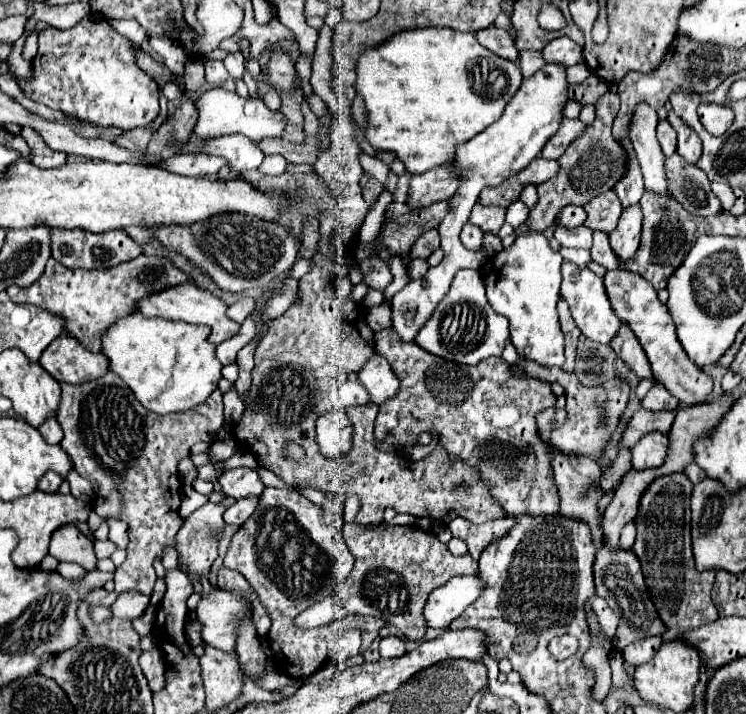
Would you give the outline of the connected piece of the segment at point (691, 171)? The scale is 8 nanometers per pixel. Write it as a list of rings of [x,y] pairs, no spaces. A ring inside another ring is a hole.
[[[675,153],[665,159],[665,175],[669,177],[669,195],[689,213],[699,217],[721,213],[721,203],[713,195],[707,175],[697,165],[687,163]]]

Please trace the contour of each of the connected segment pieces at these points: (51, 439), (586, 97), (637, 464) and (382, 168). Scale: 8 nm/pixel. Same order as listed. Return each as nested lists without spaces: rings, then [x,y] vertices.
[[[55,417],[47,419],[47,421],[45,421],[45,423],[39,427],[39,431],[41,431],[41,435],[45,437],[45,441],[47,441],[49,445],[57,445],[57,443],[61,443],[63,431],[61,431],[59,423],[55,421]]]
[[[589,75],[587,81],[583,81],[581,85],[571,85],[569,87],[569,99],[577,101],[579,105],[591,105],[601,95],[605,95],[607,91],[609,91],[609,85],[605,81],[601,81],[595,75]]]
[[[647,433],[631,447],[631,465],[637,471],[657,469],[665,463],[669,437],[663,433]]]
[[[363,152],[359,154],[359,162],[364,171],[368,172],[382,184],[386,181],[390,173],[390,169],[387,164]]]

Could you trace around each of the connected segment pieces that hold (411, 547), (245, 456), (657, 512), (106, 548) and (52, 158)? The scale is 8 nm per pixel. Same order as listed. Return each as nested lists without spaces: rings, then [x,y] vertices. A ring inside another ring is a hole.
[[[345,523],[343,537],[355,557],[349,577],[337,583],[337,589],[333,589],[329,597],[317,601],[297,615],[295,627],[315,629],[335,619],[343,619],[349,613],[357,613],[381,617],[389,625],[397,627],[407,639],[421,641],[427,631],[423,617],[427,595],[455,575],[477,573],[477,561],[471,555],[451,555],[435,535],[419,529],[417,525],[397,525],[383,531],[367,531],[357,523]]]
[[[240,450],[233,454],[233,457],[221,461],[225,469],[234,469],[237,467],[255,468],[257,467],[257,460],[254,455],[251,455],[247,450]]]
[[[683,471],[657,477],[641,495],[639,513],[635,519],[637,539],[633,545],[633,553],[641,563],[651,601],[659,617],[667,625],[663,641],[671,641],[681,633],[711,623],[719,617],[711,601],[711,587],[715,581],[715,573],[713,571],[699,573],[693,563],[691,509],[689,509],[691,489],[693,483]]]
[[[95,541],[95,555],[97,559],[105,559],[105,557],[111,557],[111,553],[115,551],[115,543],[113,541]]]
[[[23,127],[21,135],[31,147],[31,163],[35,163],[37,167],[61,167],[67,163],[67,153],[53,151],[35,129]]]

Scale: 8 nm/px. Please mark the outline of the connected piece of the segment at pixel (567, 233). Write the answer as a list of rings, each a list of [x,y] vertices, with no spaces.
[[[585,225],[575,227],[575,229],[555,227],[555,239],[557,239],[563,247],[583,247],[583,249],[591,249],[593,231],[587,229]]]

